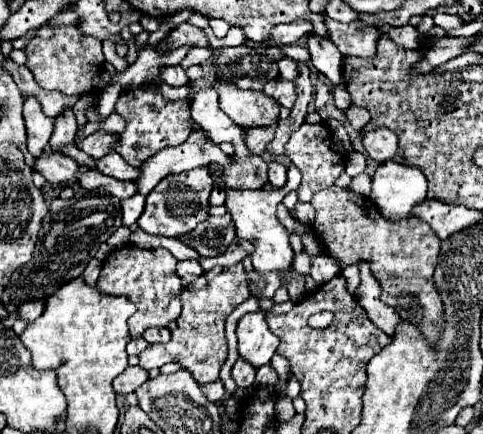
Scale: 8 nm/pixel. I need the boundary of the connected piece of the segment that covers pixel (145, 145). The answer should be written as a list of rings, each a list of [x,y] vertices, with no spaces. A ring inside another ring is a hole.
[[[136,88],[134,94],[122,92],[114,110],[126,120],[126,130],[122,134],[118,134],[116,152],[134,168],[138,168],[140,162],[144,162],[158,150],[166,148],[166,146],[182,144],[190,134],[188,126],[184,126],[184,122],[188,122],[188,118],[190,118],[190,98],[172,102],[172,100],[164,100],[160,94]],[[184,102],[188,102],[188,110],[184,110]]]

